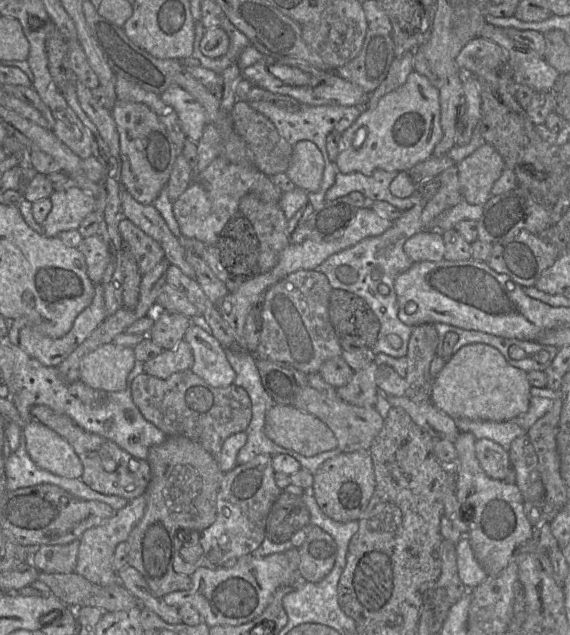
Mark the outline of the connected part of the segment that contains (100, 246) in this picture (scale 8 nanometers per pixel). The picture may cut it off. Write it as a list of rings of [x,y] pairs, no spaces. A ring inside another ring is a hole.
[[[98,235],[82,237],[76,247],[85,257],[87,274],[94,284],[101,284],[104,271],[111,260],[107,244]]]

